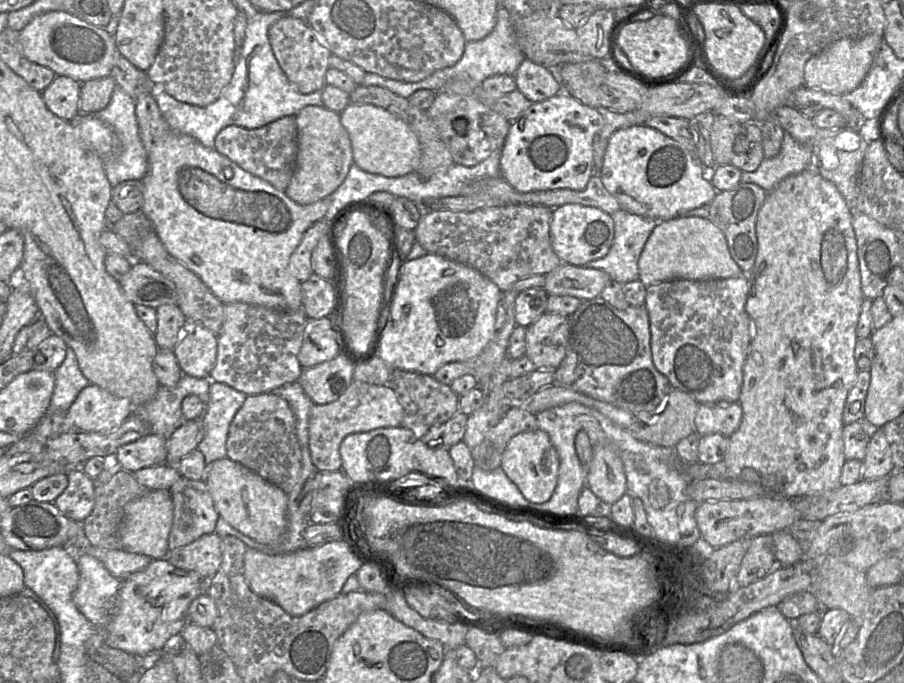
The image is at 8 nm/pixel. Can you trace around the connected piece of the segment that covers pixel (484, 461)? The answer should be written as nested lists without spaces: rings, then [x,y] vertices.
[[[521,407],[509,408],[484,440],[470,451],[474,466],[486,471],[501,467],[502,454],[509,440],[519,433],[537,429],[535,415]]]

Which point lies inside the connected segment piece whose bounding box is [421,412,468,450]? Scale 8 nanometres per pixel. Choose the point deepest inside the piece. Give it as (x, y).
(444, 436)

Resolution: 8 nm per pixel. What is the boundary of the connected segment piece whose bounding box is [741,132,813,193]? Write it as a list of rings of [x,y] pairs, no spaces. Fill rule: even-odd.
[[[784,132],[778,155],[773,158],[764,157],[753,172],[743,171],[741,182],[756,184],[768,193],[783,179],[810,168],[813,168],[810,146]]]

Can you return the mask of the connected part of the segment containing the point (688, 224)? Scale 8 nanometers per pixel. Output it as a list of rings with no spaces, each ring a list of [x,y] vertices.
[[[675,217],[659,222],[640,254],[638,274],[646,287],[668,280],[714,280],[745,275],[730,256],[722,231],[709,219],[700,217]]]

